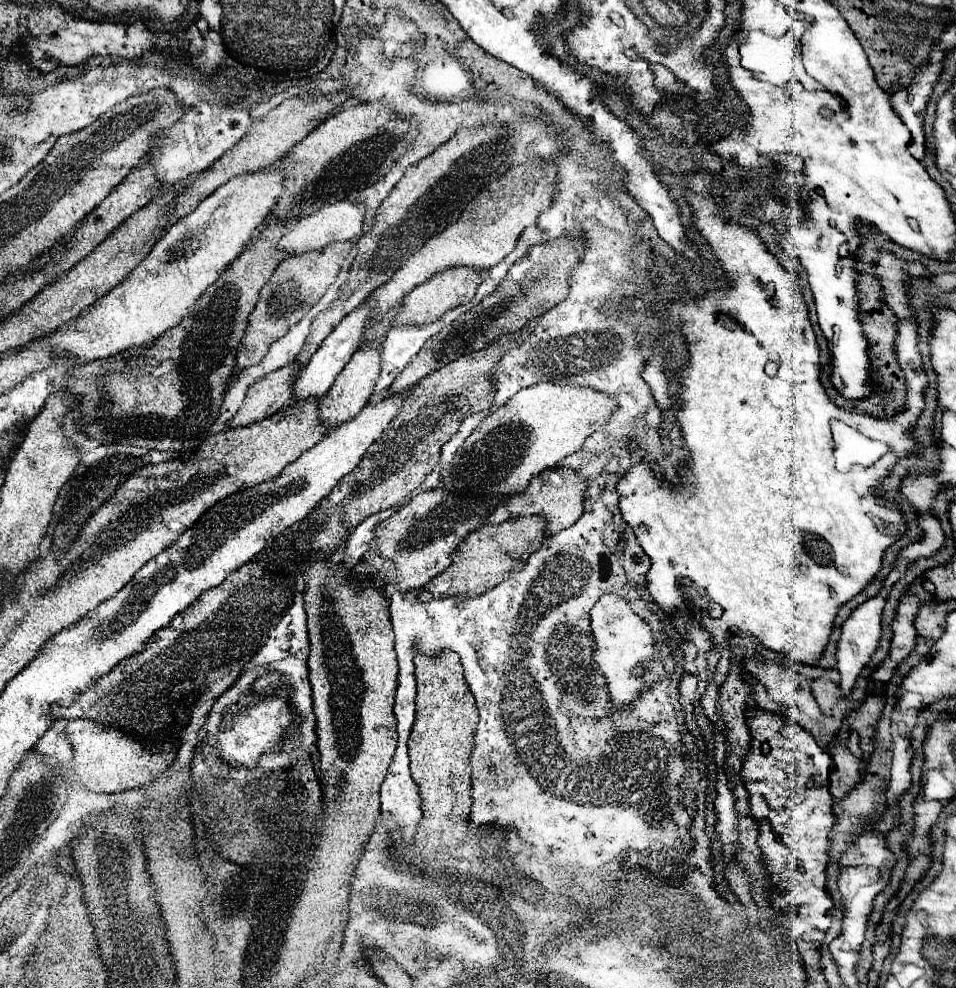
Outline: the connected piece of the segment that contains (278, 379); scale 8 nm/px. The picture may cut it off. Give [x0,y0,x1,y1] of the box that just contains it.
[228,363,298,427]

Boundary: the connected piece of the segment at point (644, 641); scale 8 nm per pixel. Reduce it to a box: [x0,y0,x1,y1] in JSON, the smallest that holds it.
[592,593,668,705]

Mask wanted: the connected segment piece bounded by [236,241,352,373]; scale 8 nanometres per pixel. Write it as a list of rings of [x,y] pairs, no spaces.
[[[334,241],[322,249],[306,251],[300,255],[292,255],[284,259],[268,279],[268,283],[260,291],[260,301],[252,311],[248,321],[248,329],[244,333],[244,341],[240,345],[240,353],[236,355],[236,373],[260,361],[260,357],[270,349],[270,345],[284,337],[290,327],[294,327],[310,309],[312,305],[326,293],[326,289],[334,283],[346,255],[350,253],[350,241]]]

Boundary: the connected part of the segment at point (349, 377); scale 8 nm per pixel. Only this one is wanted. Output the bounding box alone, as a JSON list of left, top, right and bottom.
[320,341,382,425]

